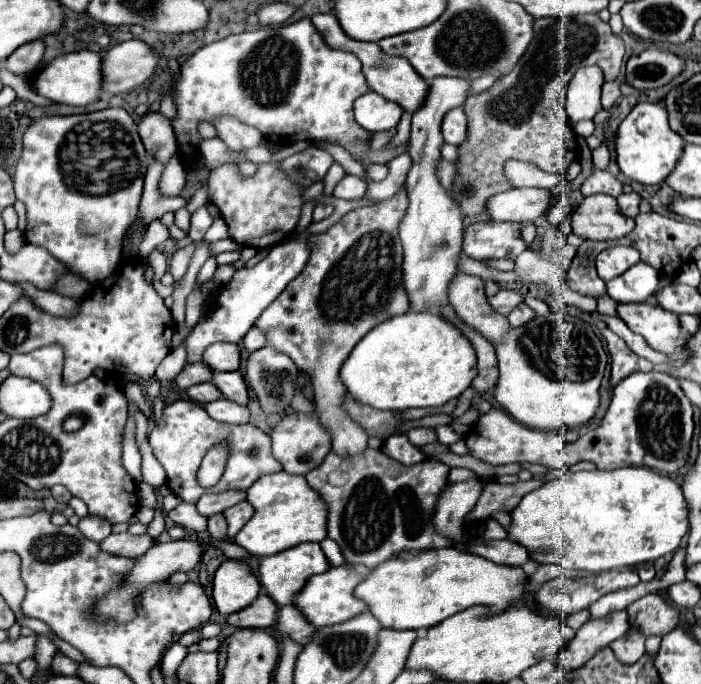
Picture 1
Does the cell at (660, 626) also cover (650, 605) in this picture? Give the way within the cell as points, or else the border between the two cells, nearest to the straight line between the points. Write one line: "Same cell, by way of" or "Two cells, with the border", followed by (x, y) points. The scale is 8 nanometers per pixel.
Same cell, by way of (656, 626)

